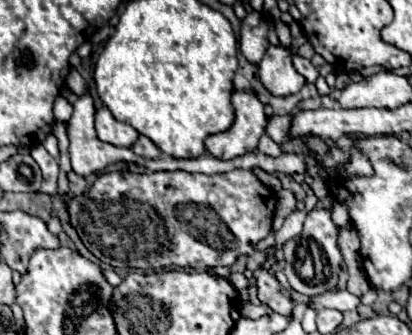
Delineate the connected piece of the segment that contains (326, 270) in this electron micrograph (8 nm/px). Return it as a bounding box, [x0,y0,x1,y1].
[282,209,344,297]

